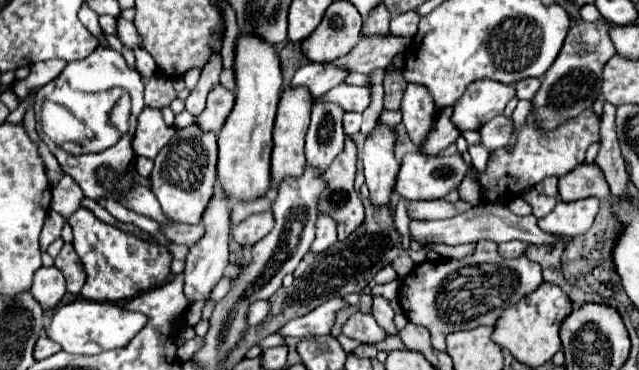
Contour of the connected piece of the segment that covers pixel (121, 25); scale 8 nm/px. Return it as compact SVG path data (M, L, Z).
M119 18L119 20L117 20L117 38L119 38L125 46L129 46L131 50L141 44L141 36L137 34L135 24L129 22L129 20L125 20L125 18Z

